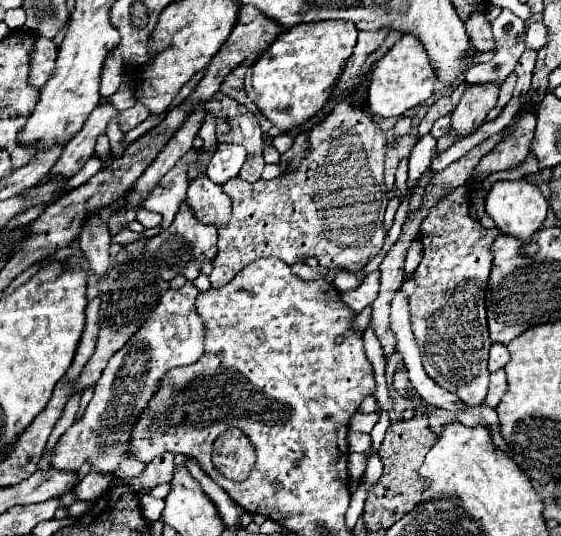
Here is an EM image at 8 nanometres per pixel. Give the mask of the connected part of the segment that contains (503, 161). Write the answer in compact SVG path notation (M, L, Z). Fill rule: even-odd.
M531 112L521 114L517 118L515 132L509 134L503 142L499 142L493 152L489 152L487 156L481 158L481 162L475 168L473 176L481 174L481 172L491 174L493 170L509 170L509 168L521 164L529 154L529 146L531 146L531 140L533 140L535 124L537 124L535 114L531 114Z

